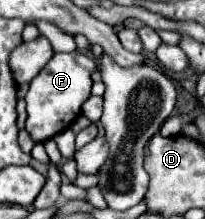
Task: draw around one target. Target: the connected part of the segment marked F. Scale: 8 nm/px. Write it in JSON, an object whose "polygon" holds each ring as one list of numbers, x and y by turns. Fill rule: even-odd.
{"polygon":[[73,51,73,53,55,53,53,59,41,69,41,73,31,81,31,87,25,95,27,101,27,123,25,129,35,143,43,143,57,135,61,129,67,129,79,115,81,103,91,95,91,71,97,69,95,59]]}

